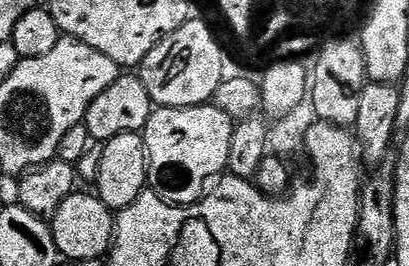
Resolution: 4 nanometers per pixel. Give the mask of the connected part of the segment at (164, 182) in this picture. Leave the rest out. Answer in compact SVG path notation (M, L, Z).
M213 103L180 107L179 109L155 108L144 130L146 179L149 192L156 194L157 197L170 202L172 205L194 204L203 196L204 190L211 182L221 178L227 172L228 147L232 147L235 124L235 118L220 111L218 106Z

